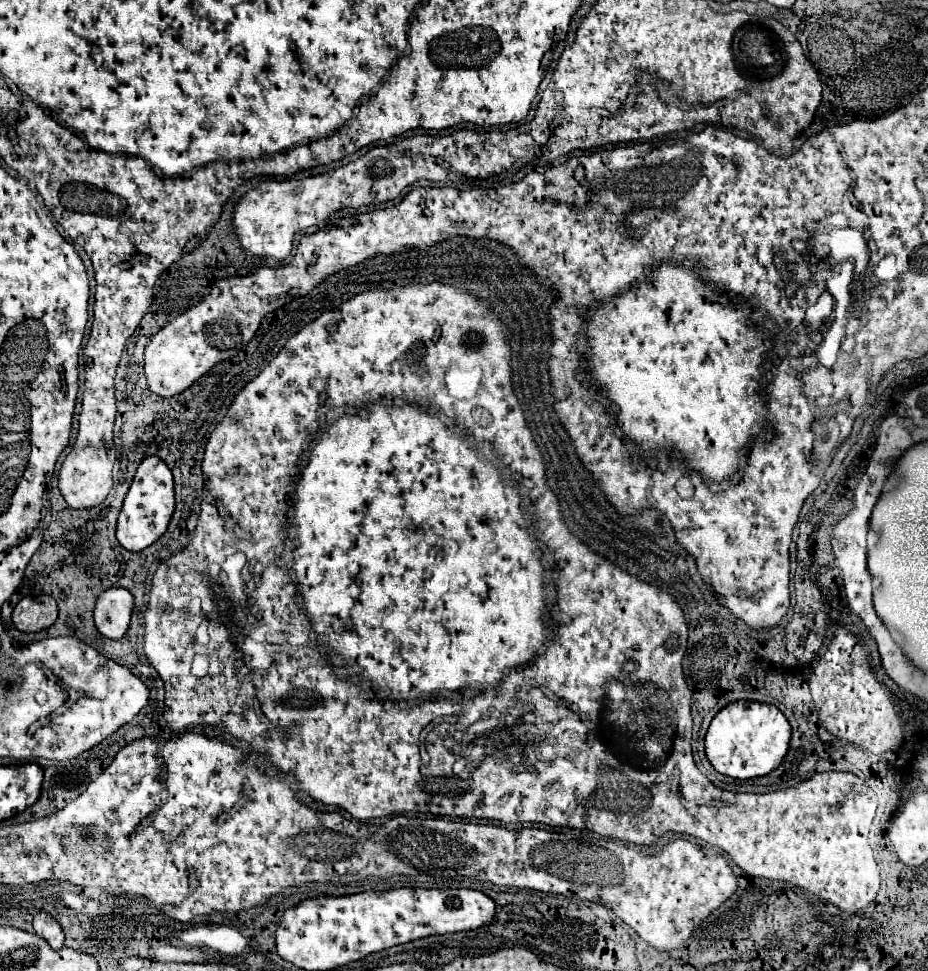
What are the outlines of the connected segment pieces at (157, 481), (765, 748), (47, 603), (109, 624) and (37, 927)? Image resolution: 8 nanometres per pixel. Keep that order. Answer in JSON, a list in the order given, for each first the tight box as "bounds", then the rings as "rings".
[{"bounds":[116,457,174,551],"rings":[[[146,457],[138,465],[138,471],[136,471],[134,481],[130,485],[130,491],[124,499],[124,505],[122,505],[122,511],[118,517],[116,539],[128,551],[142,551],[148,545],[152,545],[166,531],[170,517],[172,517],[172,511],[174,511],[172,473],[160,457]]]},{"bounds":[706,701,790,779],"rings":[[[734,701],[712,719],[706,733],[706,757],[712,767],[732,779],[754,779],[780,765],[788,751],[790,725],[778,707],[756,701]]]},{"bounds":[12,595,58,633],"rings":[[[28,595],[12,611],[12,621],[18,631],[36,633],[50,627],[58,617],[56,601],[50,595]]]},{"bounds":[94,587,134,639],"rings":[[[110,587],[102,591],[96,599],[94,621],[98,631],[108,639],[120,639],[130,623],[134,607],[134,597],[130,591],[120,587]]]},{"bounds":[34,913,64,951],"rings":[[[48,913],[34,915],[34,931],[42,939],[46,939],[52,949],[58,951],[58,949],[64,947],[64,931],[62,931],[60,923],[52,915],[48,915]]]}]

